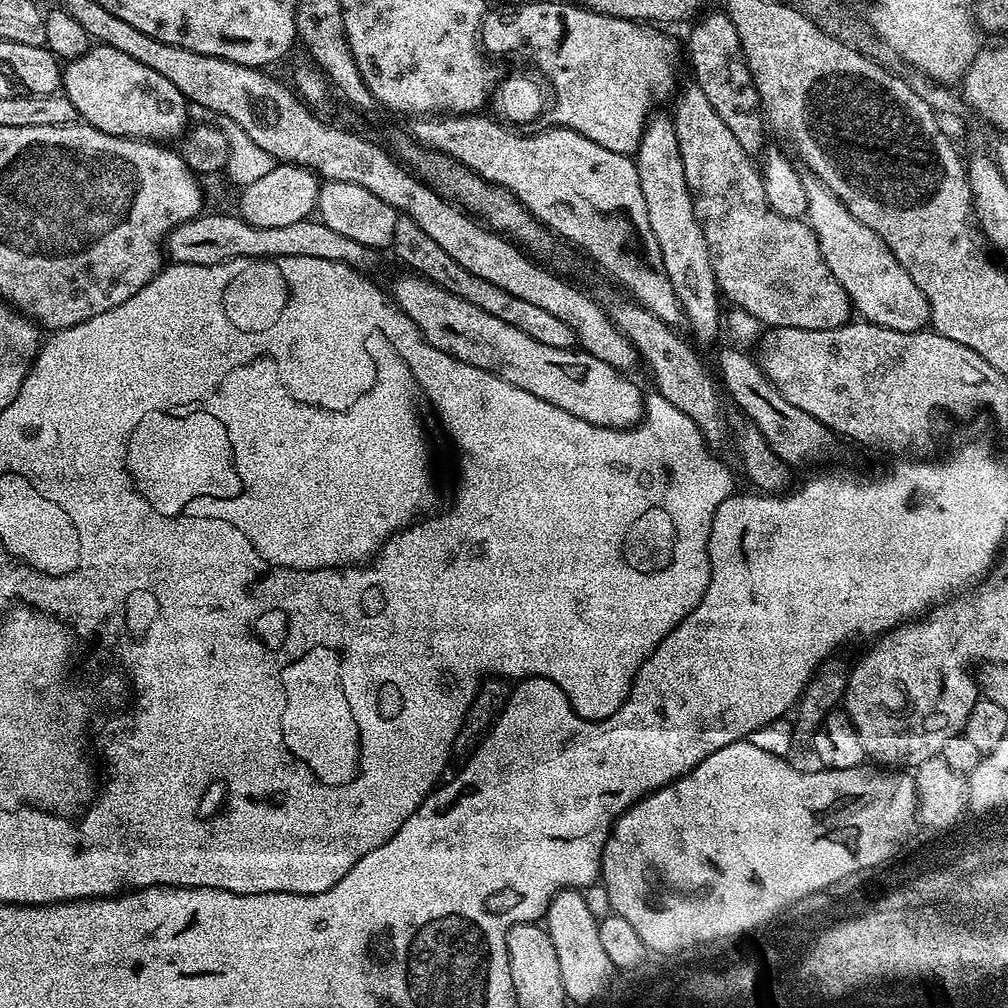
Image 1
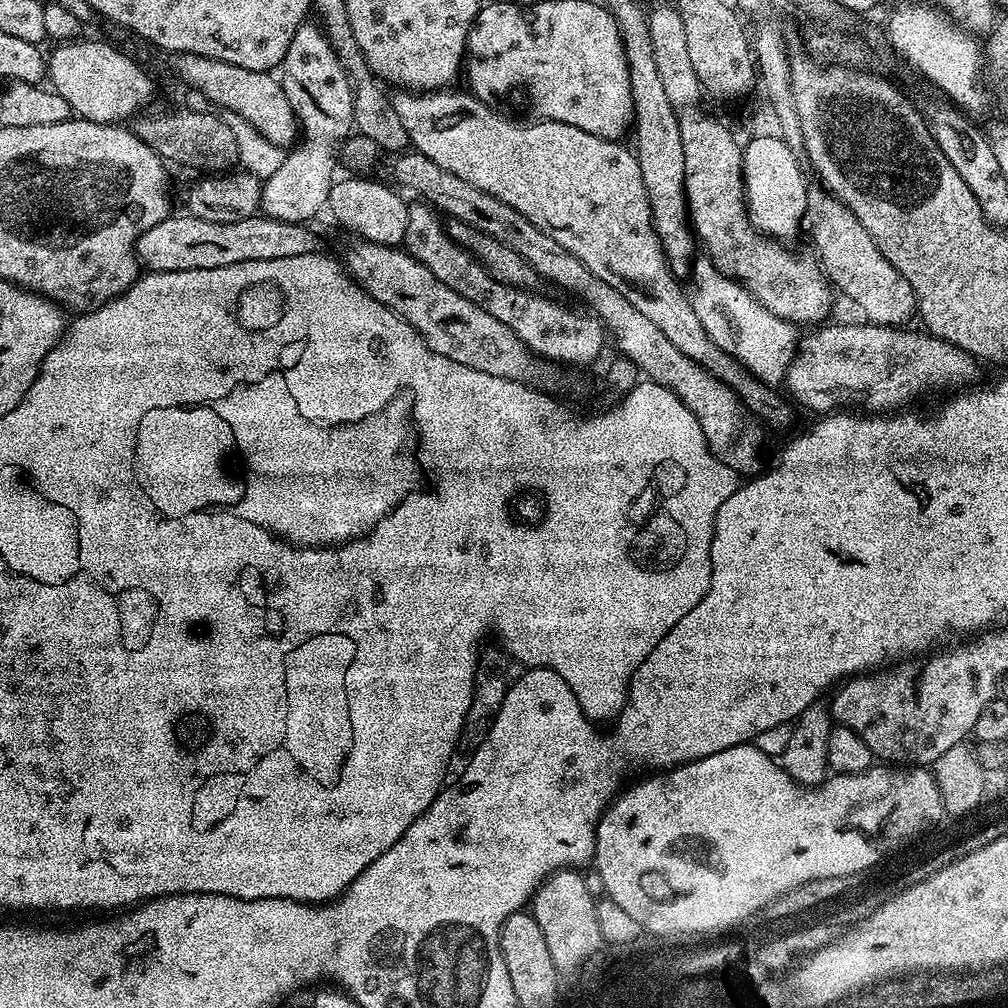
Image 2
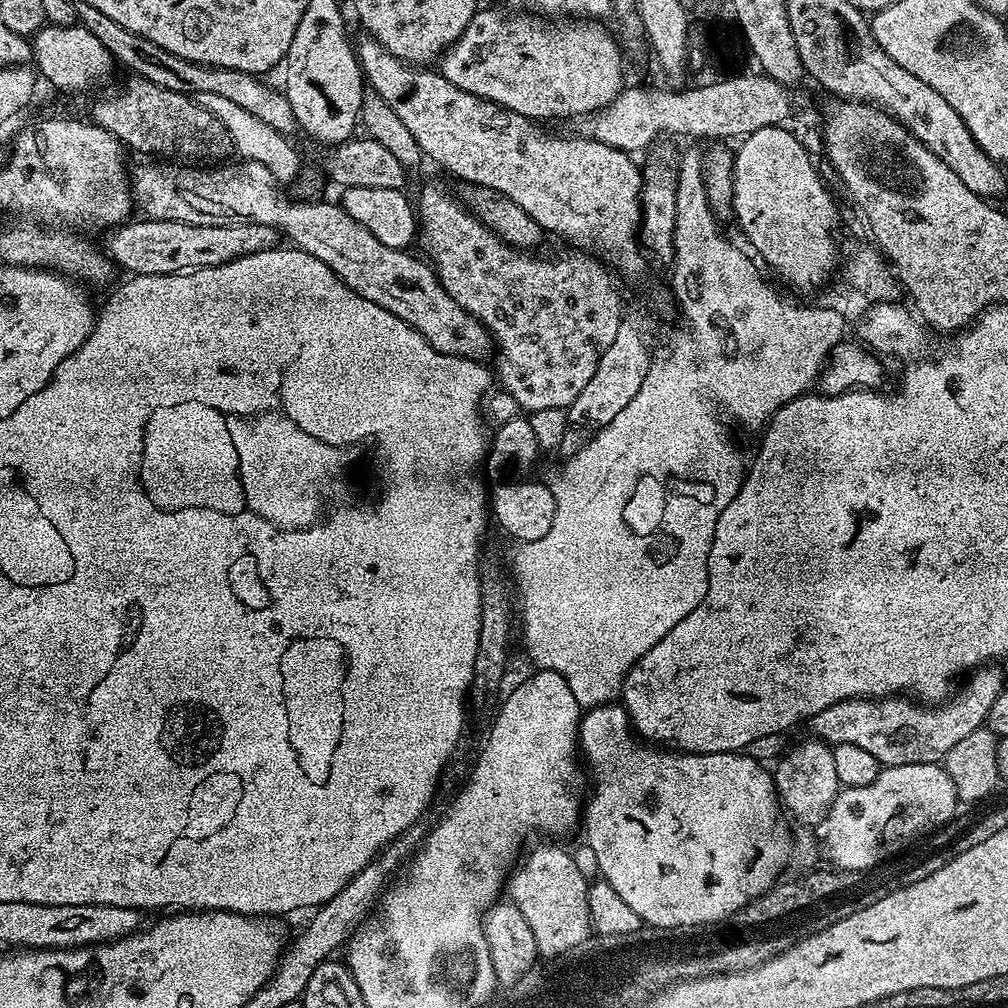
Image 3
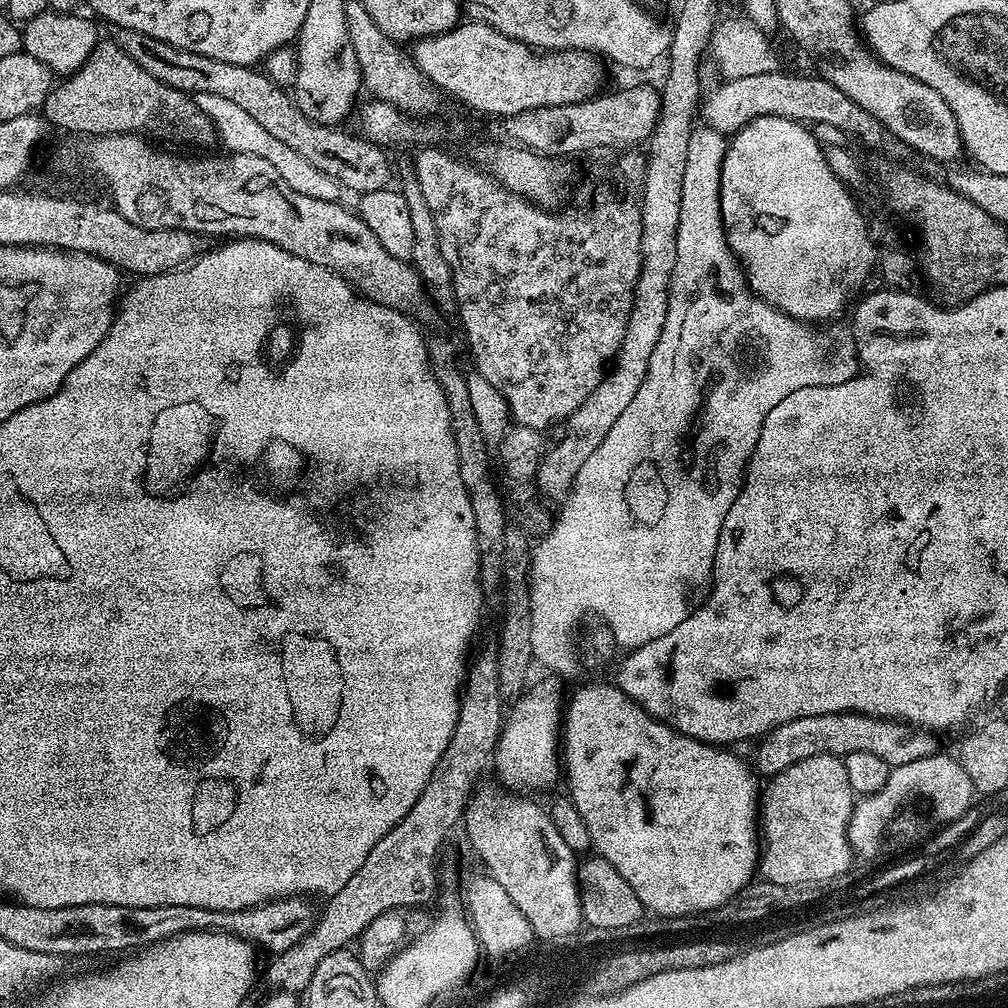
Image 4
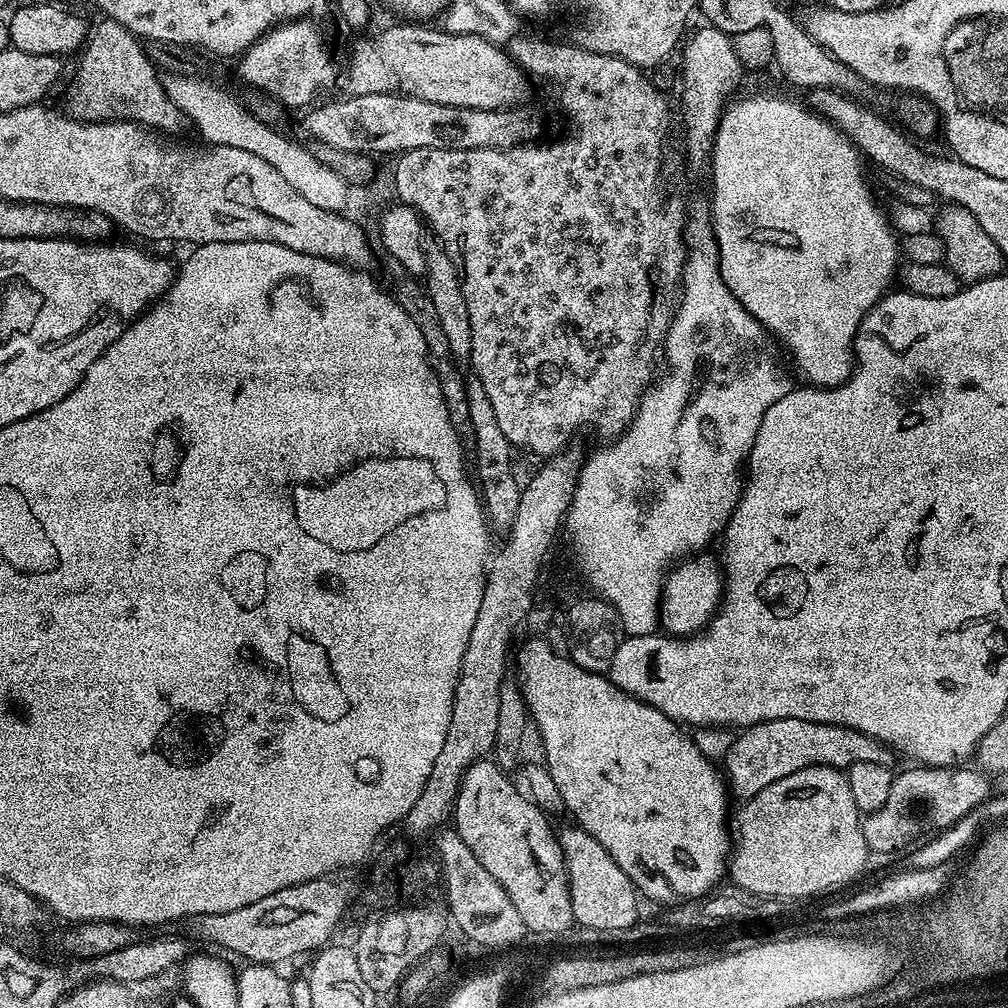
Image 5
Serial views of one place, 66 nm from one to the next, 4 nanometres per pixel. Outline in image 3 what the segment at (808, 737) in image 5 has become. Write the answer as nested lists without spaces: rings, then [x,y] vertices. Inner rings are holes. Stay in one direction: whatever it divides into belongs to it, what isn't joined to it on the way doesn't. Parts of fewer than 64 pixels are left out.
[[[992,662],[975,669],[959,685],[960,692],[958,688],[947,700],[935,706],[925,706],[899,695],[843,700],[834,706],[826,706],[822,714],[812,717],[811,735],[833,746],[838,744],[858,746],[858,750],[874,754],[874,758],[878,758],[882,766],[940,764],[947,752],[962,738],[969,737],[970,734],[985,727],[990,706],[994,706],[994,698],[998,698],[998,694],[1006,688],[1004,672],[1000,667],[999,663]]]

